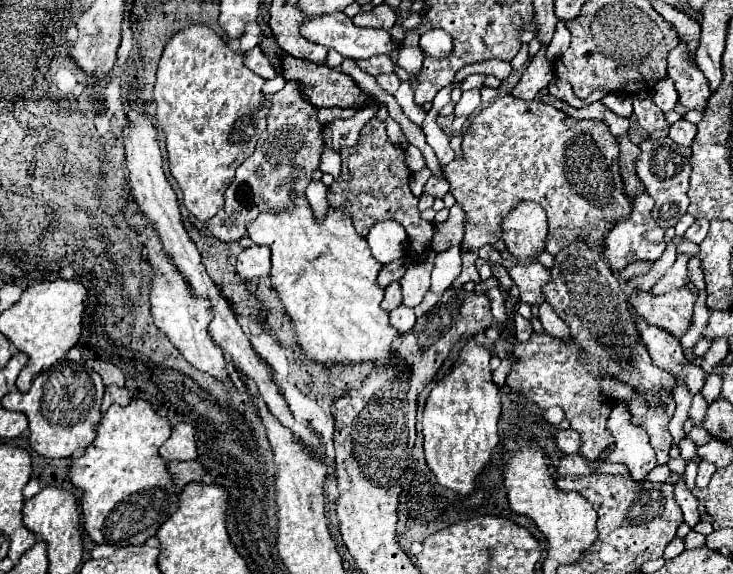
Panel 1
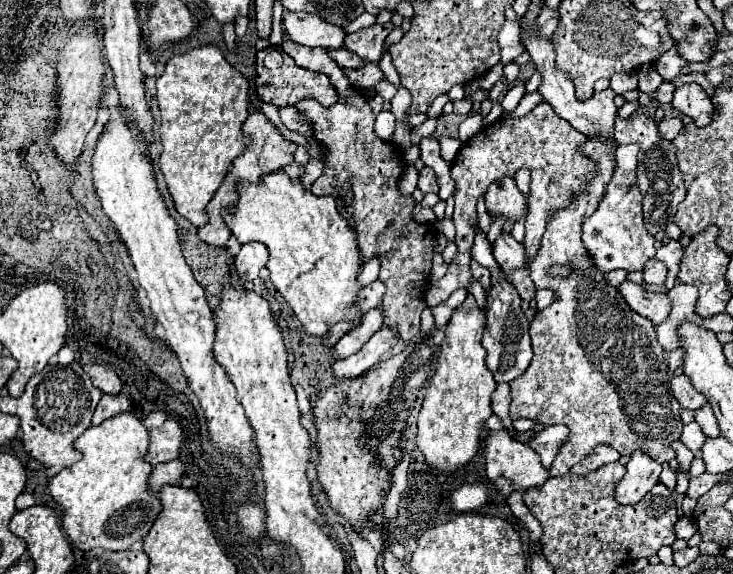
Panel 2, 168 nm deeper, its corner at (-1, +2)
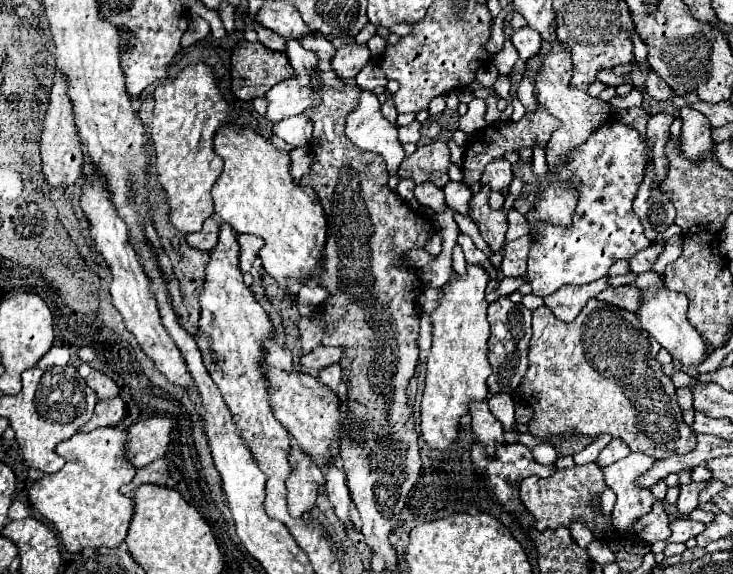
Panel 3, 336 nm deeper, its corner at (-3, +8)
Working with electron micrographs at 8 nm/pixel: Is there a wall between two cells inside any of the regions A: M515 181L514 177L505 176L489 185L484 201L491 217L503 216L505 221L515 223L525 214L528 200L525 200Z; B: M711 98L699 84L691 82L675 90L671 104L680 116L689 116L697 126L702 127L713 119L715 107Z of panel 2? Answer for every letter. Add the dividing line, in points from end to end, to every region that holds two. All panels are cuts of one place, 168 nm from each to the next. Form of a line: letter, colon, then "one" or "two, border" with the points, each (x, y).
A: one
B: one

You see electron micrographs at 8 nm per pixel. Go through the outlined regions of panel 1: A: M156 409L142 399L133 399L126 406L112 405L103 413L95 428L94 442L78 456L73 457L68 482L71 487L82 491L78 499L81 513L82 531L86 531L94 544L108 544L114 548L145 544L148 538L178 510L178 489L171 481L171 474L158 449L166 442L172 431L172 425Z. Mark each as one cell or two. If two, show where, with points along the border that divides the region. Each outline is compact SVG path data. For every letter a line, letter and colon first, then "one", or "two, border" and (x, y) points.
A: one

